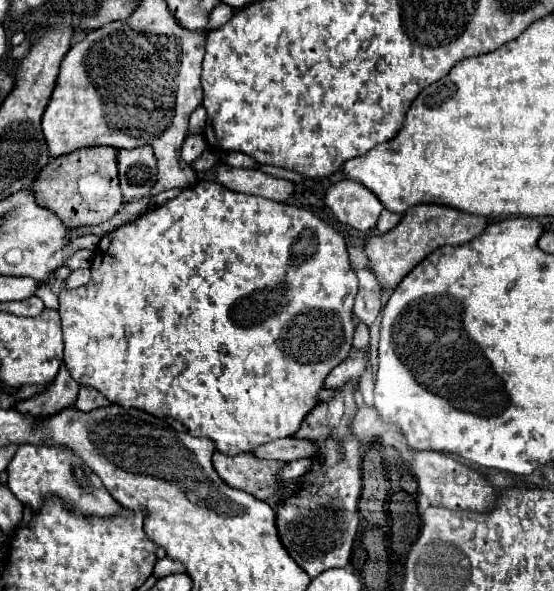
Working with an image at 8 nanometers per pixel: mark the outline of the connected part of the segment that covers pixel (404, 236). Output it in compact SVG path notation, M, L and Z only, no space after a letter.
M428 205L432 209L416 209L412 207L406 211L398 227L390 229L386 235L374 235L366 239L366 255L368 255L368 267L378 279L378 285L382 289L396 289L396 285L432 251L444 245L462 245L466 241L472 241L476 235L480 235L486 227L486 219L462 211L454 211L450 207L440 205Z

